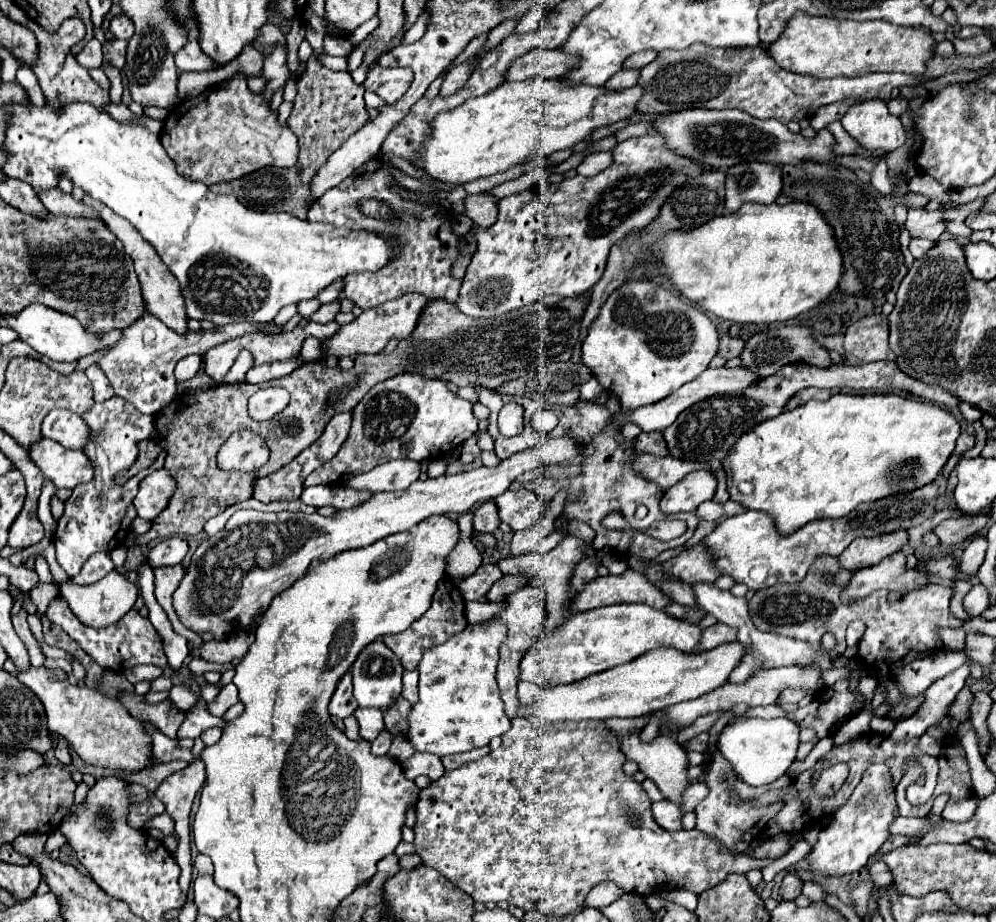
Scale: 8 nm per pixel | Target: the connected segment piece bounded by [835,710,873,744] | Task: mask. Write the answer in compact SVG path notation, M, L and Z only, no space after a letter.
M861 710L853 718L849 718L837 732L835 732L835 744L845 744L849 740L855 740L869 732L869 722L873 718L873 712Z

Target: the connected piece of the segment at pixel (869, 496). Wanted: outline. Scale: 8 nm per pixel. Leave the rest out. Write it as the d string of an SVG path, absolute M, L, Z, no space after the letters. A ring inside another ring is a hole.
M835 394L825 402L807 402L799 408L795 408L793 412L783 412L777 418L771 418L763 424L759 424L755 430L749 430L747 434L743 434L743 438L739 438L735 450L731 450L731 454L727 456L727 460L723 460L723 468L727 468L727 490L731 500L751 508L751 510L763 510L769 512L775 522L777 528L781 530L781 534L791 534L797 528L805 526L811 520L817 518L837 518L843 514L849 514L859 502L869 502L869 500L879 500L885 496L891 496L895 492L907 492L907 490L915 490L917 486L923 486L927 482L933 482L937 478L937 474L941 472L941 468L945 466L947 458L951 456L955 442L959 438L959 422L957 418L939 408L937 404L931 402L923 402L923 400L915 400L915 398L907 398L907 396L899 396L899 394L865 394L865 396L855 396L855 394ZM743 484L751 484L751 490L741 492L739 486Z

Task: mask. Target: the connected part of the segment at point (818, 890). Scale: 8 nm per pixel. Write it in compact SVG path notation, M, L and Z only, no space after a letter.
M808 881L804 882L801 893L812 902L818 902L819 900L823 900L823 895L826 892L820 884Z

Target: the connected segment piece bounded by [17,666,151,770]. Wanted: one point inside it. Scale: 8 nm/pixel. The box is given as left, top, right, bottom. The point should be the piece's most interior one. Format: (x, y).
(101, 731)

